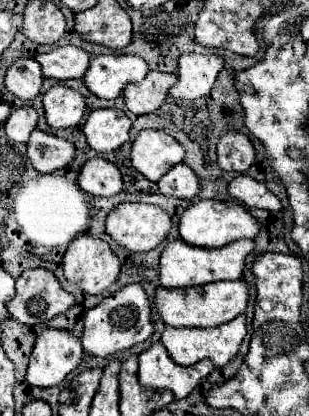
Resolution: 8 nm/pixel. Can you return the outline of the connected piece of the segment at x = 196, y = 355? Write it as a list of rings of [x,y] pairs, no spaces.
[[[238,315],[234,321],[224,323],[220,327],[214,329],[200,329],[200,327],[166,327],[162,333],[162,343],[164,347],[170,351],[170,357],[178,363],[178,365],[194,365],[196,361],[202,359],[212,359],[216,367],[224,367],[228,365],[238,349],[242,339],[246,337],[246,317]]]

